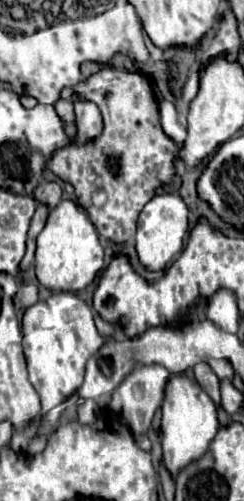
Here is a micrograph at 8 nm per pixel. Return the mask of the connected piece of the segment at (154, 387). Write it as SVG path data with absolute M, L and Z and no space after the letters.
M149 364L149 366L141 366L135 368L121 384L119 388L113 392L113 398L109 402L109 408L119 412L123 416L123 420L127 422L127 426L131 428L131 432L135 436L145 436L151 430L151 420L155 410L161 406L163 402L163 390L169 378L169 370L159 366L159 364Z

